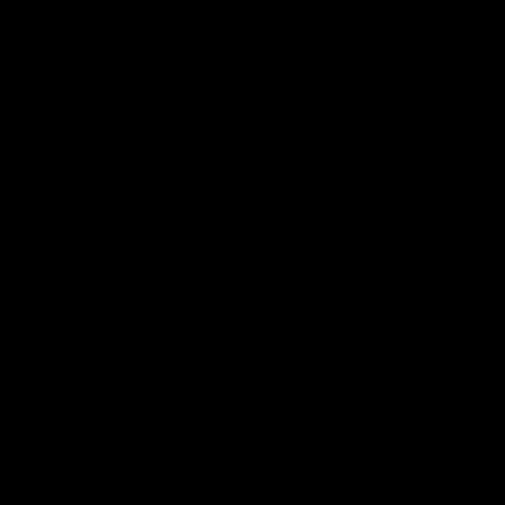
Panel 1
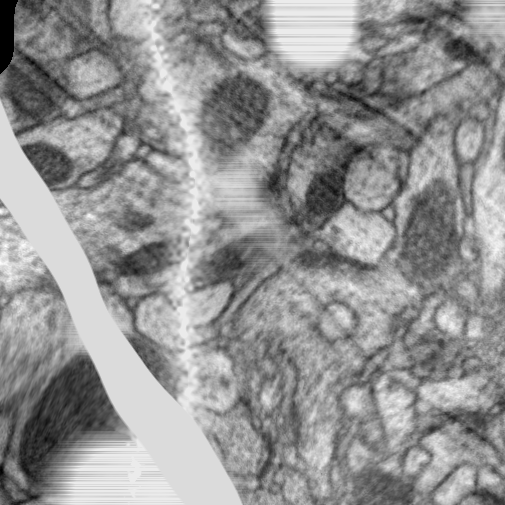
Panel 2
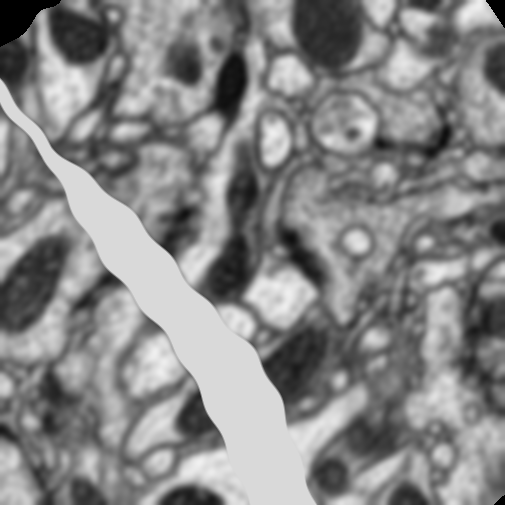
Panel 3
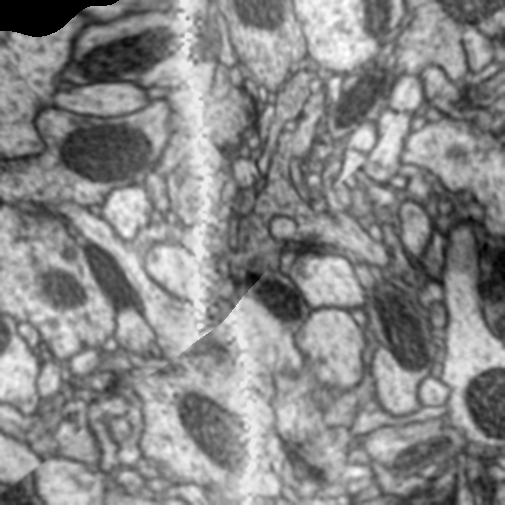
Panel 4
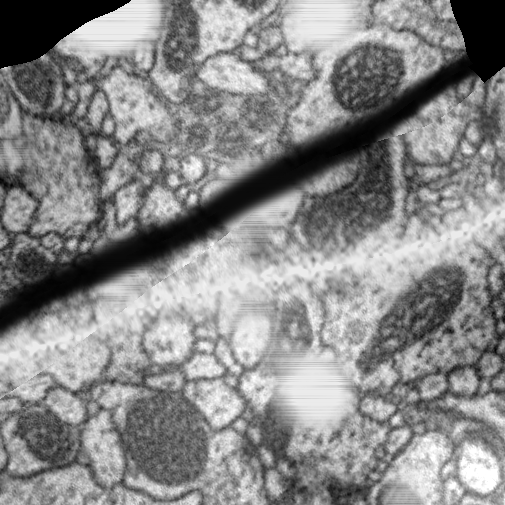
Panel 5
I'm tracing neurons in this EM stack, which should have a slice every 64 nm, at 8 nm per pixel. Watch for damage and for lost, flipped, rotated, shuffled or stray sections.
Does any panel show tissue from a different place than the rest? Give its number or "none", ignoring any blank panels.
none

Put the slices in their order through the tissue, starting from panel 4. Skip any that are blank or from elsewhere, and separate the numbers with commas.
4, 3, 2, 5

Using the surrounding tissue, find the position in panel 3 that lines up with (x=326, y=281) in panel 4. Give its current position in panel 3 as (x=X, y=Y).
(x=281, y=293)

